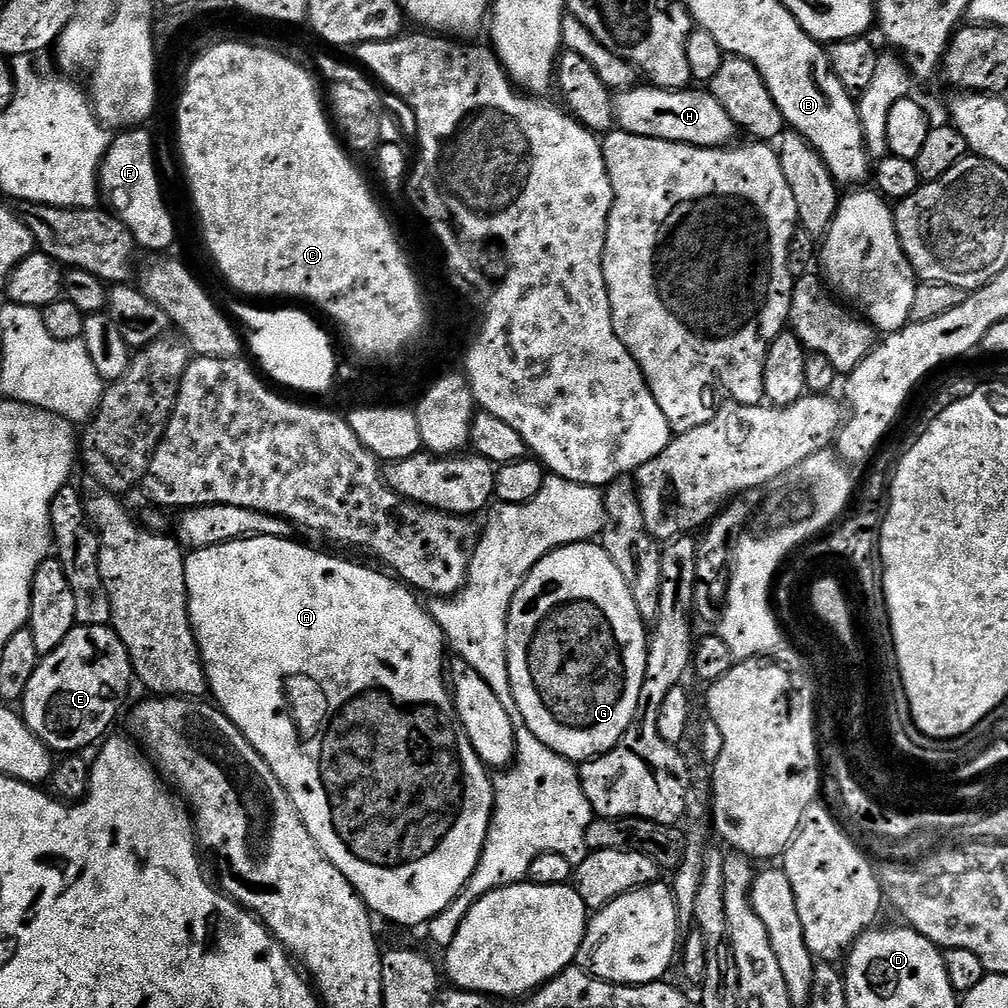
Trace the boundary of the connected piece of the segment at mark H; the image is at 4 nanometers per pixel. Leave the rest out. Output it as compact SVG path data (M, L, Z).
M637 86L617 92L614 96L614 124L619 131L638 134L642 138L658 138L679 144L693 144L699 148L722 148L733 143L738 136L734 118L726 114L722 102L712 96L711 91L692 92L693 90L673 90L655 86Z

